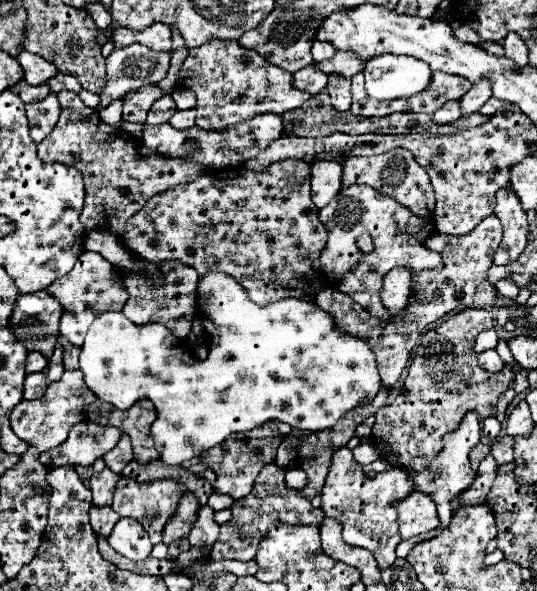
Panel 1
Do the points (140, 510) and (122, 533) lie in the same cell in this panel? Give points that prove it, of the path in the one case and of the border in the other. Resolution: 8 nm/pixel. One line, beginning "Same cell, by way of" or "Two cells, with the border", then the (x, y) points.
Two cells, with the border (122, 517), (132, 518), (140, 522), (154, 545)

